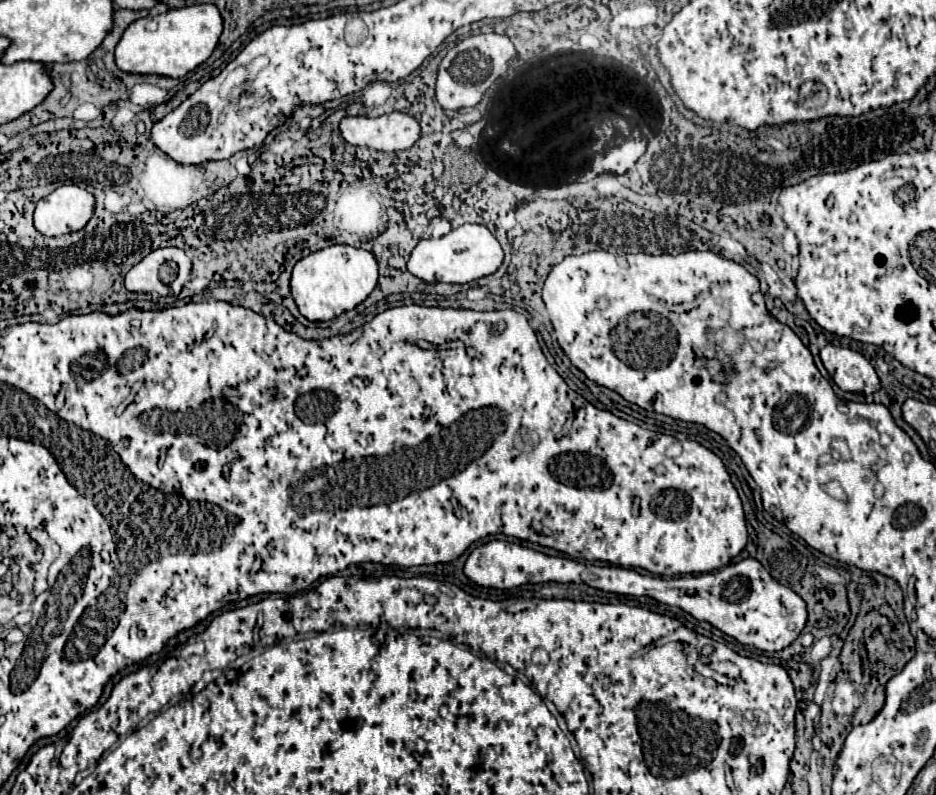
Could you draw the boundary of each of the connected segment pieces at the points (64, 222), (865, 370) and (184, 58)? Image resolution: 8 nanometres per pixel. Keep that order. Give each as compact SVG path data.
M76 184L60 186L42 198L34 212L34 226L44 236L62 236L86 228L94 216L94 196Z
M828 344L820 350L820 358L836 386L842 390L872 394L880 388L872 364L860 352Z
M194 4L132 22L116 46L116 64L124 72L184 76L206 62L222 34L222 16L214 4Z

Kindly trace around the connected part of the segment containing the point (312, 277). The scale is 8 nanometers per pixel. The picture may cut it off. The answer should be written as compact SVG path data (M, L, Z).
M330 246L302 258L292 270L292 298L304 318L326 322L348 310L354 310L378 284L378 264L366 250L352 246Z

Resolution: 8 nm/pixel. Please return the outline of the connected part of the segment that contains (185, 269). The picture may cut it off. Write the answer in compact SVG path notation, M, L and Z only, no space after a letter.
M160 248L150 252L126 274L126 288L140 294L178 296L190 280L192 260L180 248Z

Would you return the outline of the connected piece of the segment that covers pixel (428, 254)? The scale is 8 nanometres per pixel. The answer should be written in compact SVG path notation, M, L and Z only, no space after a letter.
M464 224L438 240L420 240L410 254L408 270L410 274L418 276L428 284L434 284L434 282L468 284L482 276L494 274L502 266L502 260L504 260L504 252L496 236L486 226Z

